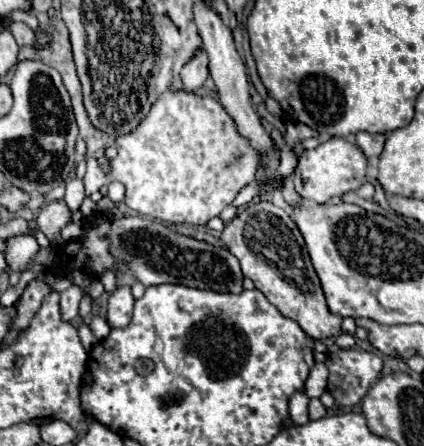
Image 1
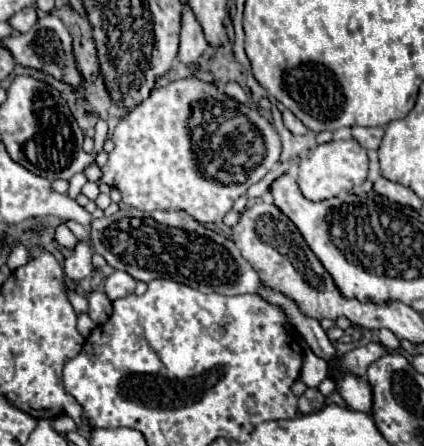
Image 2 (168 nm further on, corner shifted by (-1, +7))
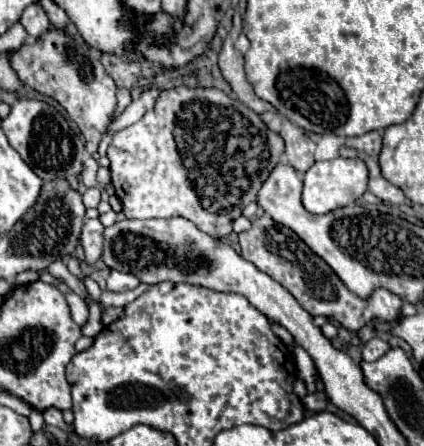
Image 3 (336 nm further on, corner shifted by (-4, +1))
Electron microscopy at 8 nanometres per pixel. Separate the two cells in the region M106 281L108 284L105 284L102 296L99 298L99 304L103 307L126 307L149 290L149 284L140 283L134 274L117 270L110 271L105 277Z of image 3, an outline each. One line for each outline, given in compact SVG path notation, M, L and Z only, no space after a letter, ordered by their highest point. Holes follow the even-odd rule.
M117 270L110 271L109 275L105 277L105 287L112 293L122 293L134 290L140 284L140 280L134 276L125 272L117 272Z
M140 283L137 288L130 290L129 292L122 293L112 293L107 290L106 287L103 288L102 296L99 298L99 304L103 307L126 307L127 304L136 300L145 294L149 290L149 284Z

